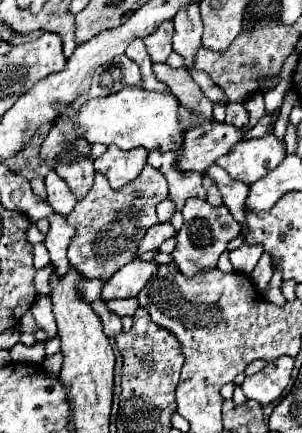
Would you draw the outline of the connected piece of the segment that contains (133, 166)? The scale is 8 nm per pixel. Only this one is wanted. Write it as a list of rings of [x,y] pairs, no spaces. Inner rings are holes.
[[[108,146],[108,150],[94,160],[96,172],[104,174],[108,184],[114,190],[120,190],[124,184],[130,184],[140,176],[140,172],[146,166],[148,152],[144,148],[134,148],[130,152],[124,152],[116,146]]]

